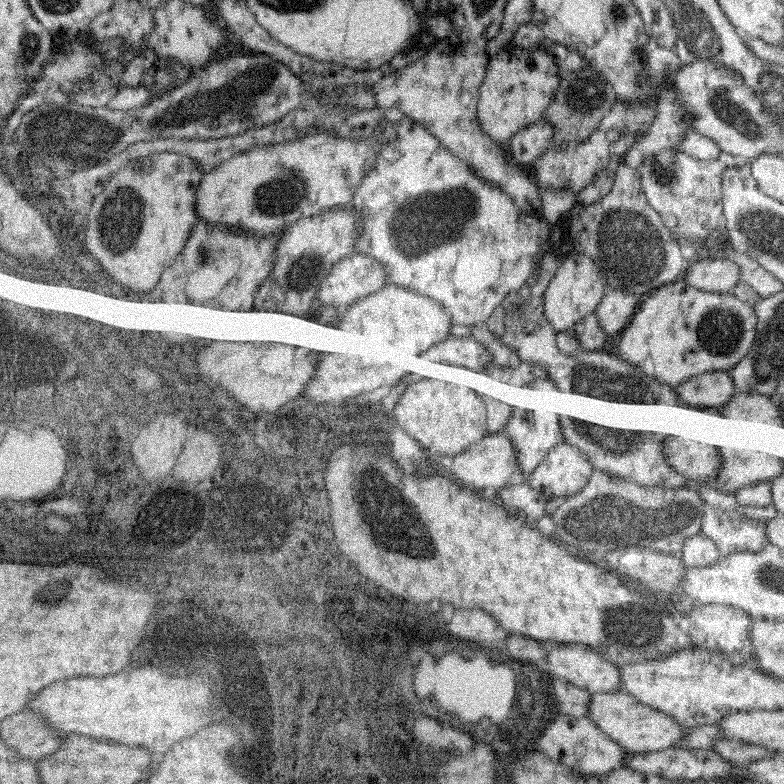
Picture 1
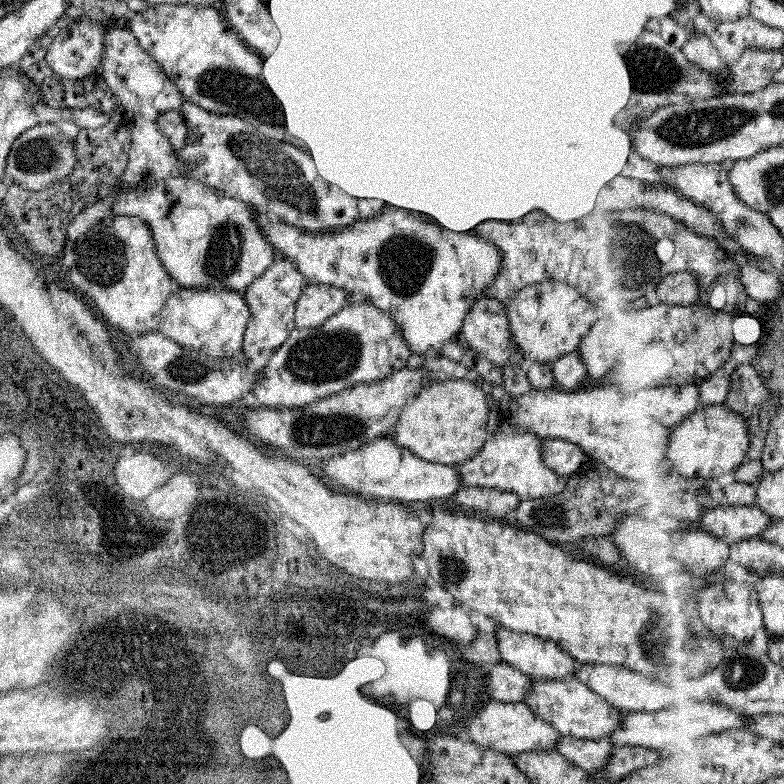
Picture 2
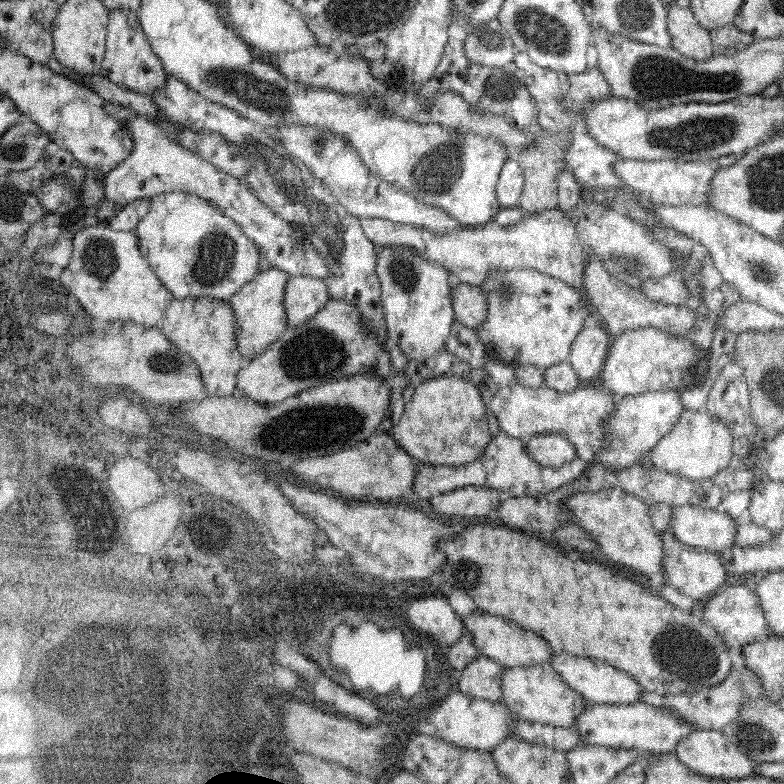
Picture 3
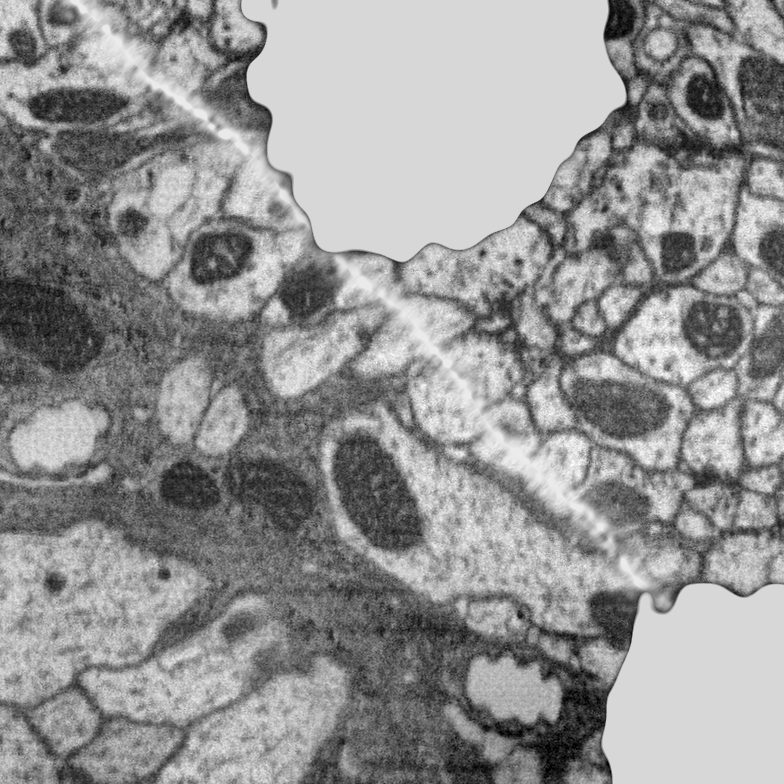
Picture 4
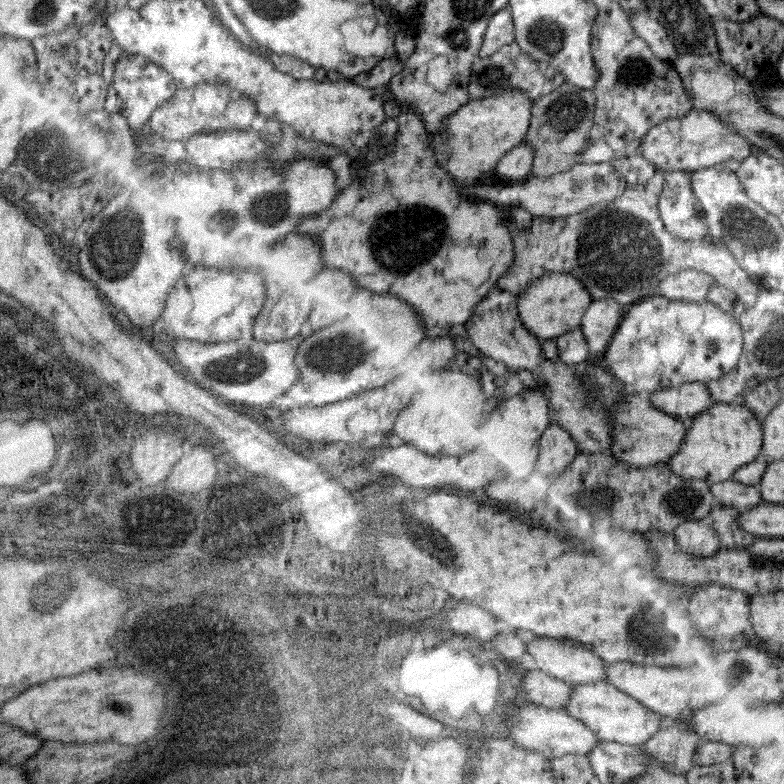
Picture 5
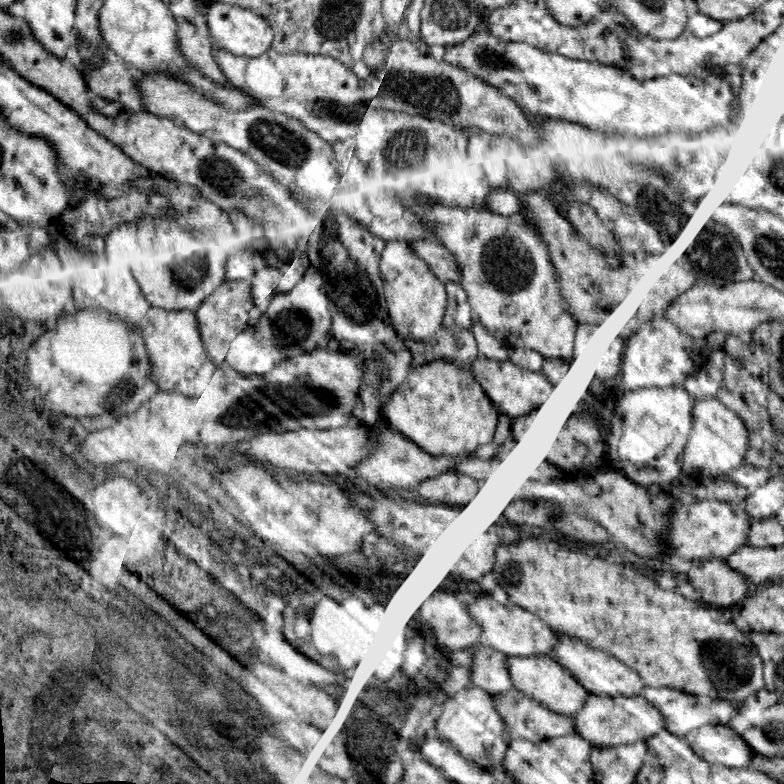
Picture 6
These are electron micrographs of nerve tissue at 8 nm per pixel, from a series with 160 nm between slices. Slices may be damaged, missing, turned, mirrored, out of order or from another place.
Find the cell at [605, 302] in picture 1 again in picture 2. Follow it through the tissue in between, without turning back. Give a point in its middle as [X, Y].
[599, 351]

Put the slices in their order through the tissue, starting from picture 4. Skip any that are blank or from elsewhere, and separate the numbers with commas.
4, 1, 5, 2, 3, 6

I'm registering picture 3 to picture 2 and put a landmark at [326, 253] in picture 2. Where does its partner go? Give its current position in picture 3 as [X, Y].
[325, 247]

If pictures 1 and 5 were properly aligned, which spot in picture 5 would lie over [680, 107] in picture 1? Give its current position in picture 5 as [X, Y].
[672, 111]

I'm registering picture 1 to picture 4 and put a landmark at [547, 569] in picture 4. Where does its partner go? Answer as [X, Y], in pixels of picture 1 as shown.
[539, 575]

